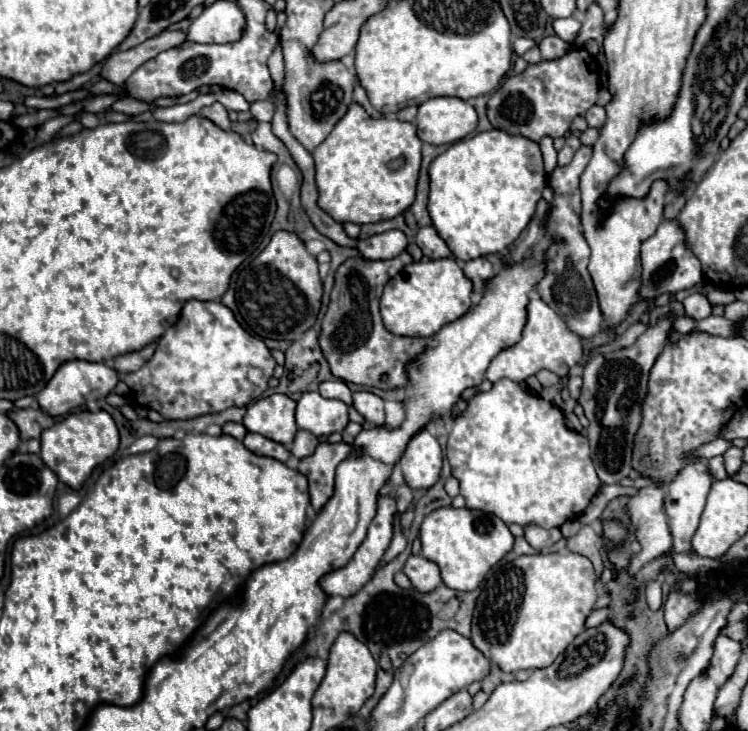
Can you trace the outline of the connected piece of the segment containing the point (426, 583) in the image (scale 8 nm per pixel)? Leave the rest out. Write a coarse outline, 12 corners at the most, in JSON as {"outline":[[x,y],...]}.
{"outline":[[410,555],[402,571],[420,593],[442,583],[438,565]]}

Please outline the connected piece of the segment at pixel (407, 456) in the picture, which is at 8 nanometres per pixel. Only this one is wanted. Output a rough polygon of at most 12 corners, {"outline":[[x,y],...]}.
{"outline":[[426,429],[400,459],[410,489],[430,489],[442,449]]}

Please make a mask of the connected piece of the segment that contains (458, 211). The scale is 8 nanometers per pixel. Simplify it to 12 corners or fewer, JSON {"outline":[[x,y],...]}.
{"outline":[[502,129],[430,163],[432,225],[460,261],[500,253],[546,185]]}

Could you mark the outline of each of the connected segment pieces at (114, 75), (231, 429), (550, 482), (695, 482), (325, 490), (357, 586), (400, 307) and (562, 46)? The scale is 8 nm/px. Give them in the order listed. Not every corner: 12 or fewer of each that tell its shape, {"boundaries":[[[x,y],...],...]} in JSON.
{"boundaries":[[[164,31],[102,61],[100,77],[116,87],[160,51],[186,41],[184,31]],[[226,423],[226,435],[242,439],[248,433],[242,423]],[[500,379],[450,423],[468,509],[560,527],[602,487],[554,403]],[[686,465],[664,501],[674,551],[692,553],[712,475]],[[320,443],[300,459],[316,511],[332,497],[334,469],[354,455],[346,443]],[[378,497],[366,539],[342,569],[320,581],[352,597],[372,579],[394,535],[396,501]],[[456,259],[406,265],[380,297],[390,333],[432,337],[470,307]],[[544,37],[538,47],[544,61],[558,59],[572,49],[560,37]]]}

